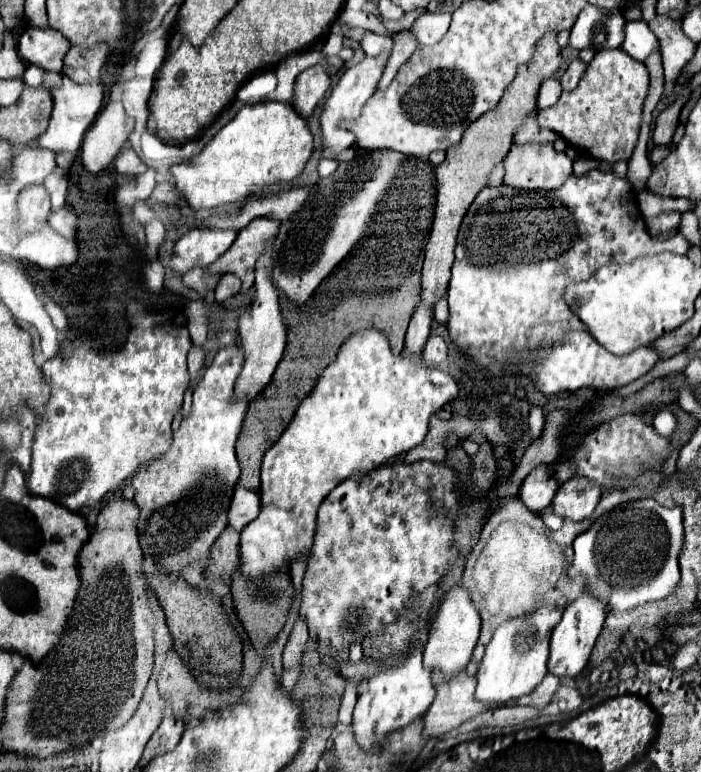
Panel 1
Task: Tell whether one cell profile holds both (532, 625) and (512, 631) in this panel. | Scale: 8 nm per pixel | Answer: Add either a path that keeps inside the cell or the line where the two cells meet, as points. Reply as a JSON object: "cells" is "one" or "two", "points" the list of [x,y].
{"cells":"one","points":[[520,627]]}

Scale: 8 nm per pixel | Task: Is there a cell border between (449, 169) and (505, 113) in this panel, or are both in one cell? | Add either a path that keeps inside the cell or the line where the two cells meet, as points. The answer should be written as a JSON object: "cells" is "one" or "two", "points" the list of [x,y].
{"cells":"one","points":[[483,144]]}

